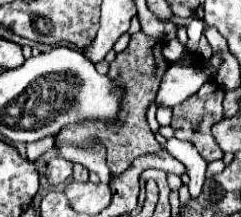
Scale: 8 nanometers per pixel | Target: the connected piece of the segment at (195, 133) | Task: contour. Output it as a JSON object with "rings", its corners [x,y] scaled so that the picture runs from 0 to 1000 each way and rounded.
{"rings":[[[871,364],[830,401],[822,429],[772,456],[763,502],[722,502],[714,530],[722,622],[739,641],[797,650],[855,742],[896,742],[929,714],[871,613],[871,585],[929,539],[921,456],[929,410],[913,410],[905,382]]]}

